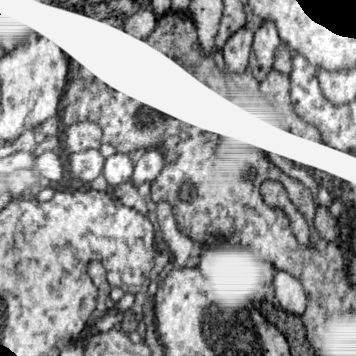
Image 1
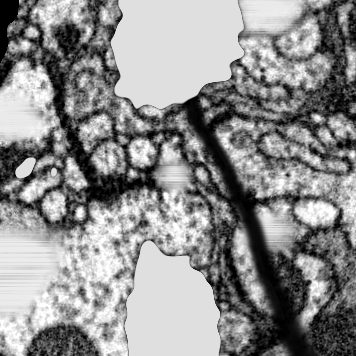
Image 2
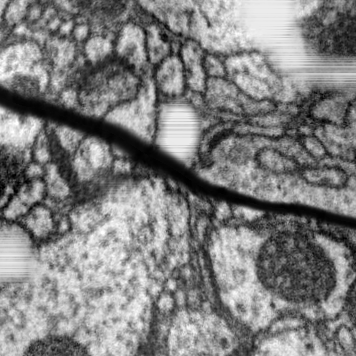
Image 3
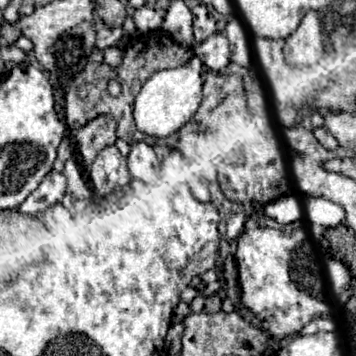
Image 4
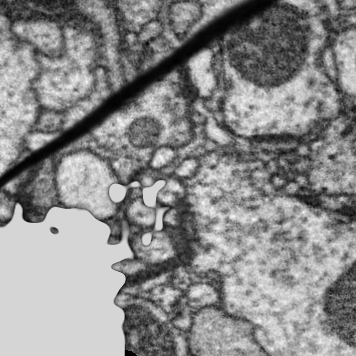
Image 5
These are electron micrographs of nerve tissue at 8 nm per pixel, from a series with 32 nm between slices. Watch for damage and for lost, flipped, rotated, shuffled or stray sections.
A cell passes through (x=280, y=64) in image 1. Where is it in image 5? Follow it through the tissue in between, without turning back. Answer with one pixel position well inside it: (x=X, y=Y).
(x=49, y=120)

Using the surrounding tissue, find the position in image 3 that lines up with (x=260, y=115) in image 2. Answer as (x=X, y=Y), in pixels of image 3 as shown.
(x=254, y=130)

